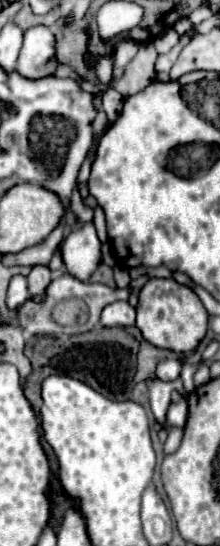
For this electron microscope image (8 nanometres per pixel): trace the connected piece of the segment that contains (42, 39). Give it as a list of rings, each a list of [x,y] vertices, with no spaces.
[[[34,25],[24,31],[24,45],[18,55],[16,71],[26,79],[42,79],[58,69],[56,37],[46,25]]]

